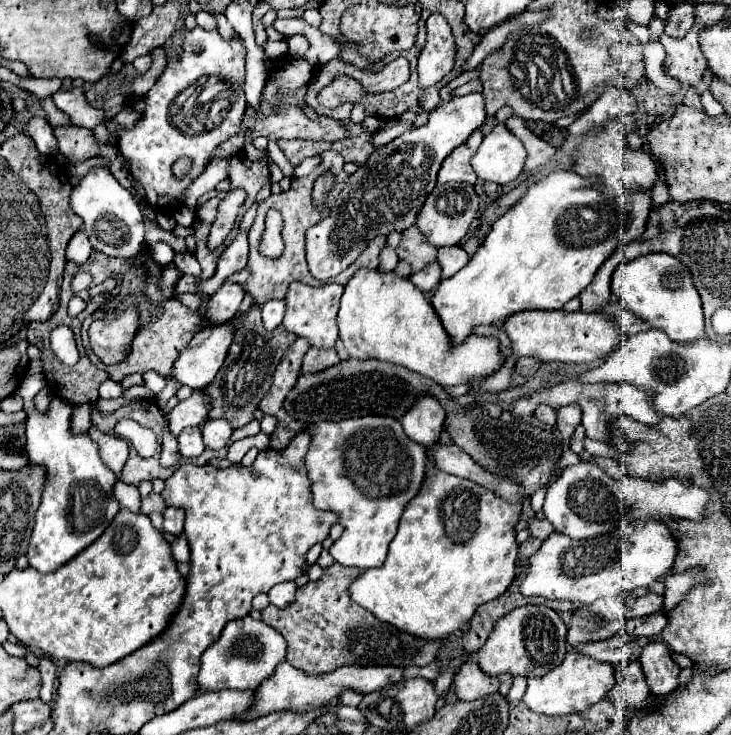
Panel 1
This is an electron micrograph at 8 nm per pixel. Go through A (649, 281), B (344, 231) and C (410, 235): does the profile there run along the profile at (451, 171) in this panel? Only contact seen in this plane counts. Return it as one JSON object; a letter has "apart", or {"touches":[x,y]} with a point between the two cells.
{"A":"apart","B":{"touches":[451,152]},"C":"apart"}

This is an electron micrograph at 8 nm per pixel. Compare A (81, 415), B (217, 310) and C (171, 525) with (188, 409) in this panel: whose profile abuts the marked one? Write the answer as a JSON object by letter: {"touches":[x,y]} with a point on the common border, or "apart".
{"A":"apart","B":"apart","C":"apart"}

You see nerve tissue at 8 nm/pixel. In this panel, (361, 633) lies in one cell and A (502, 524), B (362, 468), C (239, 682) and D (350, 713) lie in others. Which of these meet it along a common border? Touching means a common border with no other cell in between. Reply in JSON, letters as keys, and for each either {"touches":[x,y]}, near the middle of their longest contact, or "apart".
{"A":{"touches":[386,621]},"B":{"touches":[348,566]},"C":{"touches":[279,633]},"D":"apart"}

